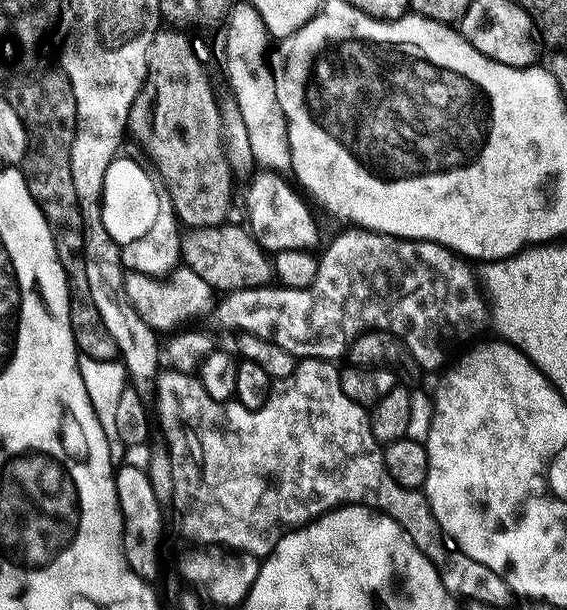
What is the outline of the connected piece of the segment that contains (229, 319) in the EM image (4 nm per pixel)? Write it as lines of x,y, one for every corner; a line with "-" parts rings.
353,226
347,227
342,231
346,232
340,233
326,249
324,249
325,247
321,249
320,259
318,261
318,274
310,288
267,286
265,288
245,288
239,292
225,293
225,295
215,303
212,309
212,317
214,316
215,322
218,323
220,327
227,328
230,332
238,332
237,334
245,334
248,336
258,336
261,340
271,340
276,346
280,346
284,350
291,352
295,358
329,360
331,362
337,361
339,359
337,356
345,357
349,344
352,343
360,333
385,330
391,332
394,336
400,337
402,341
404,341
412,354
415,365
417,365
419,369
422,367
424,371
435,371
434,373
445,369
448,361
455,353
465,349
471,342
477,341
479,337
481,337
478,335
480,335
485,328
488,328
492,320
492,308
488,303
487,293
480,283
479,273
477,271
473,272
473,270
470,269
473,268
471,261
463,258
461,255
455,254
451,248
445,248
436,242
428,242
427,240
405,240
399,236
385,236
382,232
367,232
364,228
356,228

